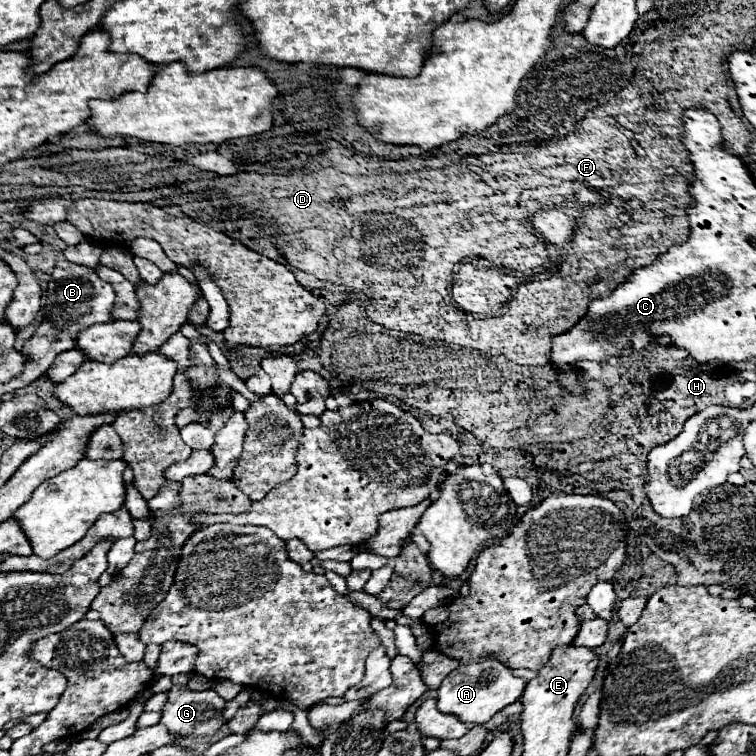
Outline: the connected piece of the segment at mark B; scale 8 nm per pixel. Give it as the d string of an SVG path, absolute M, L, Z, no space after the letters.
M62 259L54 265L54 271L50 277L52 279L46 289L48 297L46 297L46 307L44 307L44 321L22 347L22 351L26 353L26 357L30 357L30 361L26 363L22 377L14 377L14 381L8 381L8 385L6 385L8 391L28 387L32 381L42 377L58 353L72 349L74 339L82 329L86 329L94 323L106 323L112 319L110 309L114 305L116 295L114 295L110 283L102 281L94 269L74 265L66 259Z

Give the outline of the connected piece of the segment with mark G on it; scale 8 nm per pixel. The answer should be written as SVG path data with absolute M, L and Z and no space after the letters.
M174 685L162 713L162 725L176 737L212 735L222 727L226 701L216 691L192 691L188 685Z

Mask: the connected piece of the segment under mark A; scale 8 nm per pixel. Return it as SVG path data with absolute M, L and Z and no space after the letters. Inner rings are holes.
M486 659L476 665L460 665L438 687L438 711L446 715L456 715L464 723L482 725L482 723L488 723L506 705L518 701L522 697L524 687L526 687L526 681L520 677L514 677L512 671L498 659ZM486 669L492 669L492 679L490 677L482 679Z

